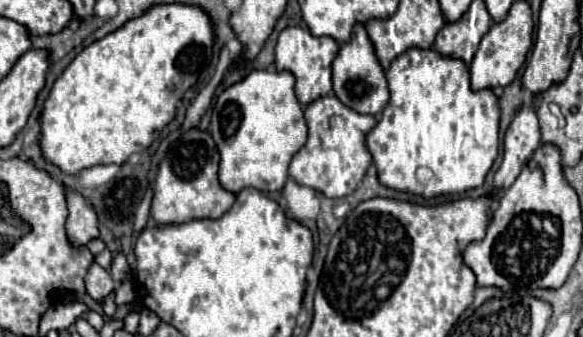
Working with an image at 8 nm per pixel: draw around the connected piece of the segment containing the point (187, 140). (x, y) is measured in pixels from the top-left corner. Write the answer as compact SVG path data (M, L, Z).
M199 128L185 130L171 146L167 156L161 160L153 184L151 216L157 224L179 224L193 218L219 218L227 212L235 194L225 190L217 180L219 150L209 132Z

